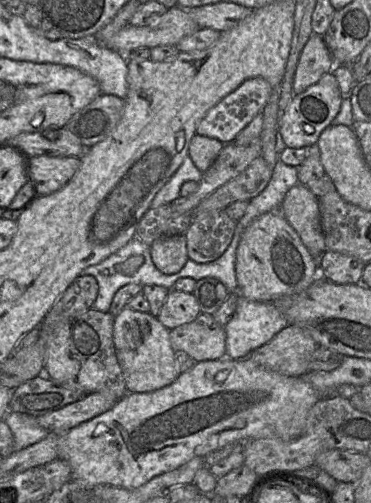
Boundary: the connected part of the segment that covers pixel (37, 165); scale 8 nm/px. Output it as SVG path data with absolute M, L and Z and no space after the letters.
M27 154L25 162L30 180L41 196L50 195L64 187L80 166L80 158L76 157Z

